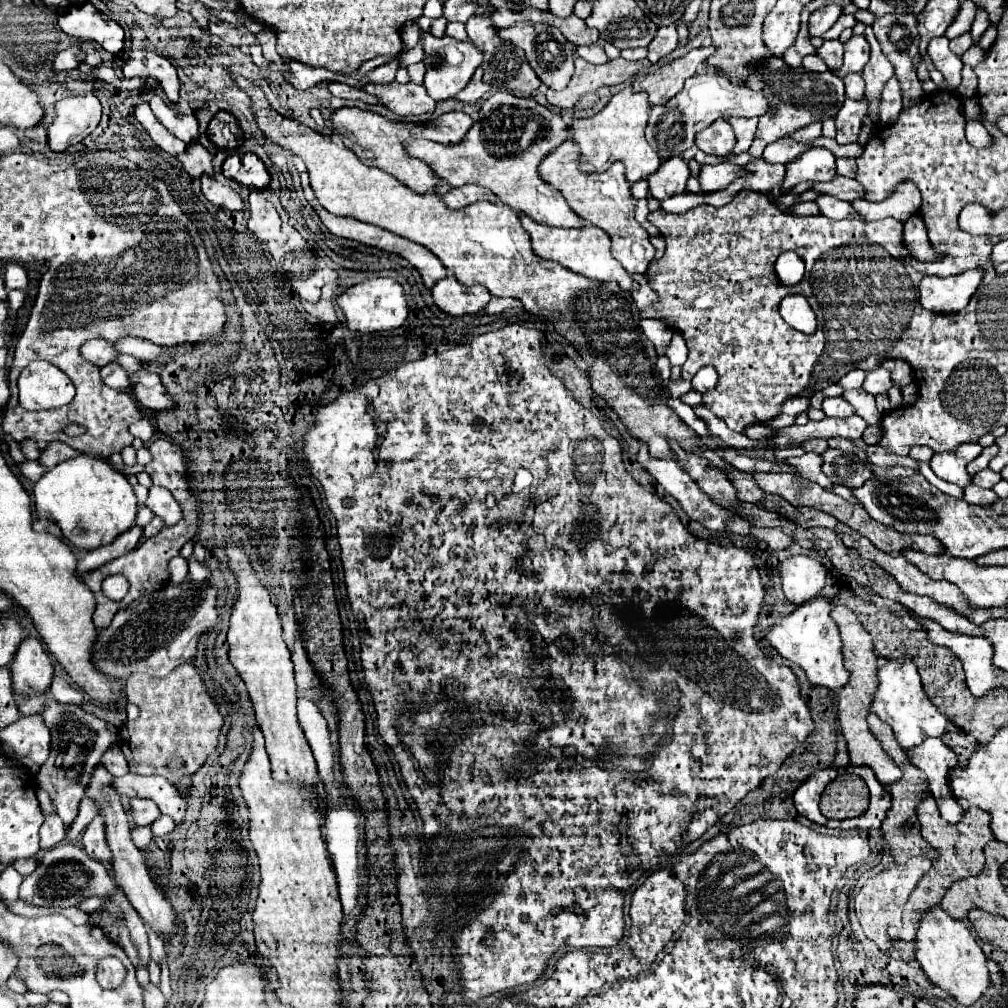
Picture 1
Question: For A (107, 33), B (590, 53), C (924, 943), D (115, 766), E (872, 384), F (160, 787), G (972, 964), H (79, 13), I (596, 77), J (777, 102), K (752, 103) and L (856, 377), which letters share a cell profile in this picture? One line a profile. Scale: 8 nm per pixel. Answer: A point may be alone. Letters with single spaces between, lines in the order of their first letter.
A H
B
C G
D
E
F
I
J
K
L

